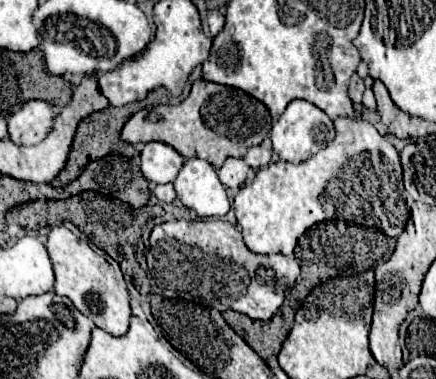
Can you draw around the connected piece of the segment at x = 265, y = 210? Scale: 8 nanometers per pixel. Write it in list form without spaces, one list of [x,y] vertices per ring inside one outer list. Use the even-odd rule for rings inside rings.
[[[340,116],[334,120],[336,138],[318,154],[302,164],[284,160],[260,168],[252,184],[240,188],[234,198],[238,226],[244,234],[246,246],[256,254],[292,254],[298,238],[316,222],[346,220],[368,228],[382,230],[386,236],[398,236],[410,210],[402,186],[402,166],[396,148],[380,136],[380,132],[362,116]],[[384,178],[396,178],[396,204],[394,192],[388,192]]]

